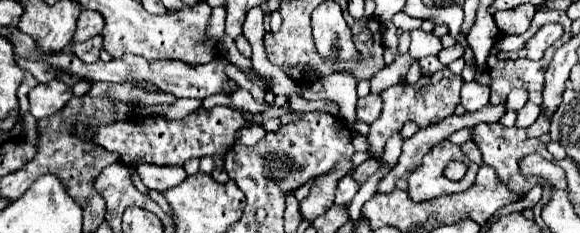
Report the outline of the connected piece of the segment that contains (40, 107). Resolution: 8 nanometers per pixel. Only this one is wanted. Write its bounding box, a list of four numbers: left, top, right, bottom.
[30,78,74,120]

